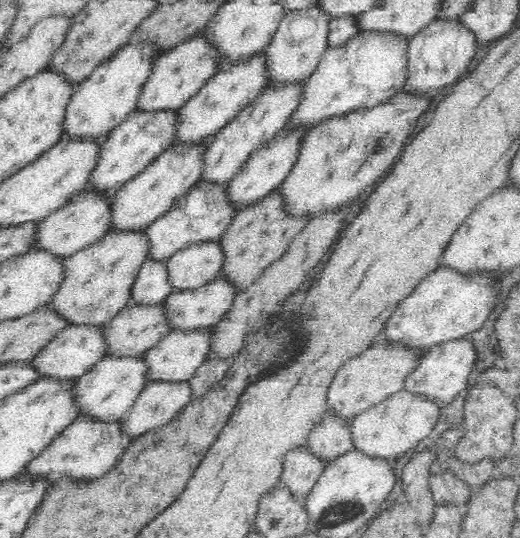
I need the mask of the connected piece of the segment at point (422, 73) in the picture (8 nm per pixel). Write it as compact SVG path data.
M459 19L431 21L408 39L407 74L402 92L413 96L431 96L431 92L456 82L467 73L467 66L473 60L476 49L475 37L460 24Z

